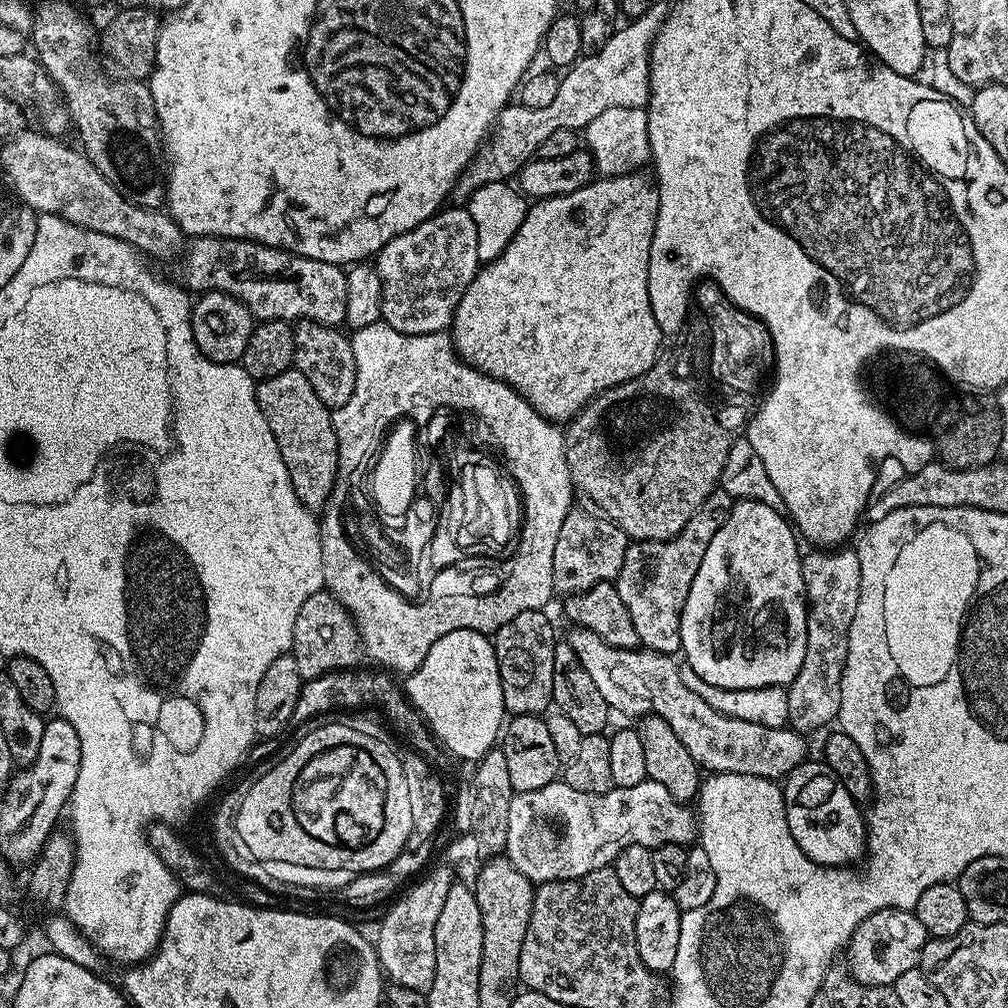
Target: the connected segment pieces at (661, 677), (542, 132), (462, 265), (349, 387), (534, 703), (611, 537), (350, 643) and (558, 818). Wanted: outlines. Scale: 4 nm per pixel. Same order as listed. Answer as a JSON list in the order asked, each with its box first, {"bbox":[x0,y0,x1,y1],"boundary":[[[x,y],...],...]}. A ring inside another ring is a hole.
[{"bbox":[566,627,809,782],"boundary":[[[573,627],[571,631],[572,633],[570,633],[569,636],[566,636],[566,642],[574,650],[574,654],[578,654],[578,662],[582,662],[586,674],[590,674],[591,680],[594,681],[594,686],[598,686],[598,691],[601,692],[602,698],[606,698],[609,709],[611,709],[613,713],[625,712],[626,715],[632,716],[631,718],[639,718],[641,716],[650,716],[654,714],[658,718],[670,722],[670,730],[674,730],[674,734],[678,734],[682,746],[686,746],[686,750],[690,750],[690,758],[694,758],[694,762],[699,764],[705,773],[715,774],[718,772],[729,772],[730,774],[750,774],[751,776],[757,776],[758,778],[766,778],[767,780],[780,782],[788,777],[796,767],[804,763],[806,757],[809,755],[808,744],[804,741],[807,739],[791,726],[780,728],[775,728],[774,726],[758,726],[758,722],[746,722],[742,718],[734,718],[731,715],[727,716],[718,710],[714,710],[714,706],[710,706],[710,702],[706,702],[706,698],[697,691],[697,689],[691,688],[691,686],[684,681],[684,674],[681,665],[676,665],[675,663],[677,661],[673,659],[673,657],[662,654],[661,652],[651,652],[649,648],[643,646],[637,646],[635,648],[615,648],[606,643],[602,638],[598,638],[598,634],[594,634],[585,628]]]},{"bbox":[451,4,670,202],"boundary":[[[660,4],[652,12],[646,10],[646,13],[631,19],[628,25],[621,25],[613,31],[606,46],[583,55],[563,73],[558,95],[554,97],[554,102],[550,102],[550,106],[542,106],[542,110],[530,110],[530,106],[512,102],[502,109],[496,117],[486,147],[461,172],[456,187],[452,189],[451,199],[456,202],[467,201],[474,190],[478,190],[478,186],[515,177],[536,156],[538,146],[542,146],[542,141],[554,134],[554,130],[578,132],[610,108],[645,107],[649,100],[649,55],[669,11],[670,6]]]},{"bbox":[375,207,481,334],"boundary":[[[445,207],[426,222],[414,226],[414,230],[394,238],[375,257],[376,269],[382,278],[383,323],[394,326],[394,330],[402,334],[430,334],[445,331],[452,323],[458,302],[462,302],[462,294],[468,289],[481,267],[474,218],[470,218],[467,207],[452,207],[456,208]]]},{"bbox":[292,320,356,410],"boundary":[[[301,320],[292,329],[294,334],[294,366],[302,374],[306,374],[306,382],[314,386],[314,394],[322,398],[329,410],[342,407],[350,402],[350,394],[354,394],[356,381],[356,363],[351,339],[340,333],[339,327],[330,324],[319,324],[313,320]]]},{"bbox":[494,610,558,717],"boundary":[[[526,610],[500,625],[494,633],[504,711],[509,717],[540,716],[547,713],[552,704],[554,650],[558,637],[548,621],[548,614],[544,610]]]},{"bbox":[552,506,630,598],"boundary":[[[579,506],[573,507],[562,522],[562,530],[558,530],[552,571],[552,591],[557,597],[567,598],[599,584],[615,581],[622,570],[622,558],[626,558],[630,537],[603,515],[588,512],[583,512]]]},{"bbox":[290,590,362,680],"boundary":[[[321,590],[310,594],[306,602],[302,602],[302,610],[298,610],[298,618],[294,622],[294,638],[290,653],[298,662],[298,674],[302,679],[313,680],[327,672],[340,672],[343,668],[355,668],[362,660],[360,630],[356,621],[332,597],[331,592]]]},{"bbox":[506,780,698,885],"boundary":[[[643,780],[638,786],[614,787],[606,794],[586,794],[574,786],[557,782],[542,786],[542,790],[518,792],[510,802],[510,827],[506,829],[506,858],[533,885],[555,880],[573,880],[590,874],[596,868],[607,868],[626,846],[646,846],[654,849],[663,844],[691,845],[698,836],[698,820],[687,803],[673,798],[662,782]]]}]

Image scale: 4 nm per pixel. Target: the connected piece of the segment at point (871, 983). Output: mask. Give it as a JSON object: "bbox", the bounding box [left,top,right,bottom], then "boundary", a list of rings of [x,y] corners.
{"bbox":[846,908,929,988],"boundary":[[[897,908],[878,910],[863,920],[848,939],[846,967],[860,984],[867,984],[871,988],[895,985],[896,980],[906,974],[906,970],[919,965],[922,950],[929,938],[926,926],[918,922],[915,911]]]}

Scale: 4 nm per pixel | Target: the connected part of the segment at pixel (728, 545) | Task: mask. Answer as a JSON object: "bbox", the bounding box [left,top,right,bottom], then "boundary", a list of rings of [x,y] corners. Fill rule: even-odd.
{"bbox":[680,500,808,690],"boundary":[[[753,500],[735,501],[718,534],[706,550],[702,558],[702,566],[698,566],[698,574],[694,574],[694,582],[690,586],[690,594],[686,598],[686,606],[682,610],[680,621],[680,647],[685,656],[687,667],[698,674],[698,678],[710,686],[718,686],[722,690],[750,690],[751,688],[780,687],[792,683],[792,679],[802,670],[802,658],[806,658],[806,642],[808,641],[808,598],[804,591],[804,575],[802,574],[802,551],[796,545],[797,533],[790,523],[789,517],[781,509],[766,506],[766,502]]]}

